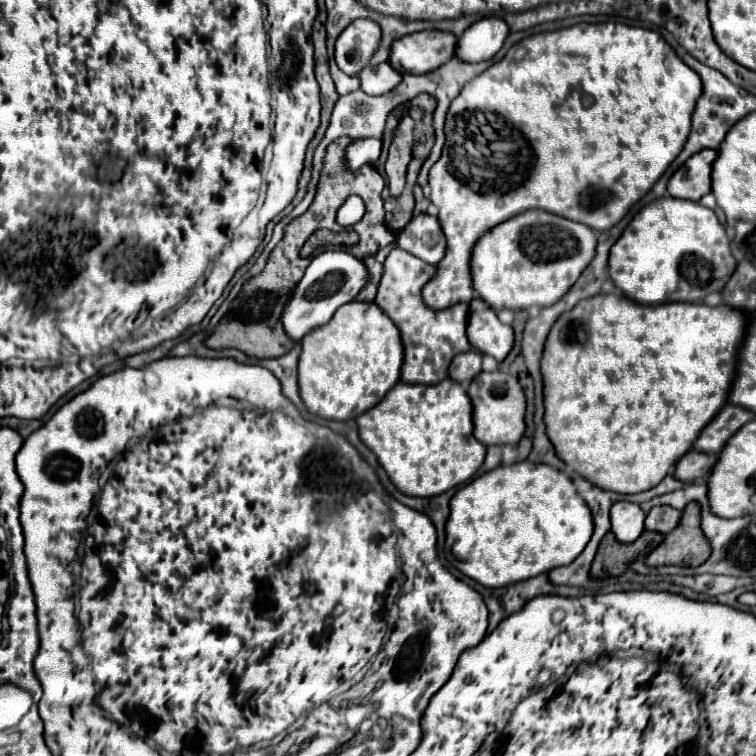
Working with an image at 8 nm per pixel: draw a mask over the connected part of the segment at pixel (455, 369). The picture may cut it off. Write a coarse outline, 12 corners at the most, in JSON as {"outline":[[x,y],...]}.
{"outline":[[471,349],[449,365],[449,379],[469,383],[481,373],[481,353]]}

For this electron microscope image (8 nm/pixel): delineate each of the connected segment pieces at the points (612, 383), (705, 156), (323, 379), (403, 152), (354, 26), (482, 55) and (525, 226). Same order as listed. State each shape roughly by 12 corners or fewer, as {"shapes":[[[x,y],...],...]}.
{"shapes":[[[579,301],[541,355],[545,431],[641,493],[727,403],[743,313]],[[699,151],[669,179],[671,197],[709,193],[715,151]],[[351,301],[301,341],[309,413],[347,421],[399,381],[403,345]],[[405,115],[389,147],[389,191],[403,193],[413,147],[413,121]],[[353,21],[335,41],[335,63],[347,75],[373,57],[377,23]],[[483,17],[457,41],[463,63],[489,61],[505,43],[503,19]],[[519,213],[475,243],[473,289],[495,311],[561,299],[595,231]]]}

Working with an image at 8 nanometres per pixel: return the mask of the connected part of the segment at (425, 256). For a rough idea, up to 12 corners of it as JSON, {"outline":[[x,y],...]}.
{"outline":[[415,215],[395,245],[425,263],[439,263],[445,235],[437,217]]}

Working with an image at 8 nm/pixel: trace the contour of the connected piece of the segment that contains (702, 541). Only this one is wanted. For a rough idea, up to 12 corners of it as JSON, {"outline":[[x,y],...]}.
{"outline":[[699,503],[647,559],[647,567],[699,567],[709,543],[699,529]]}

